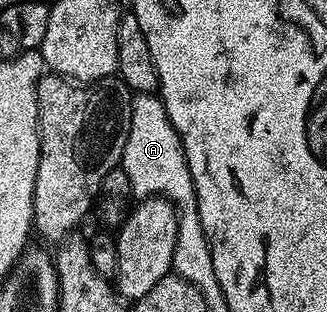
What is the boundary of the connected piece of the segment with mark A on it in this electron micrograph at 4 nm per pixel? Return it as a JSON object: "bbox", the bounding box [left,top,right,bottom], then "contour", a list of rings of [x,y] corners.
{"bbox":[120,93,215,292],"contour":[[[139,93],[129,98],[126,142],[122,148],[120,168],[127,176],[130,192],[135,198],[165,197],[174,206],[180,218],[171,268],[177,276],[182,277],[201,292],[206,290],[206,285],[210,285],[210,277],[215,277],[215,273],[211,263],[210,248],[203,235],[203,227],[199,223],[191,173],[188,171],[178,132],[170,124],[166,113],[162,111],[153,94]]]}

